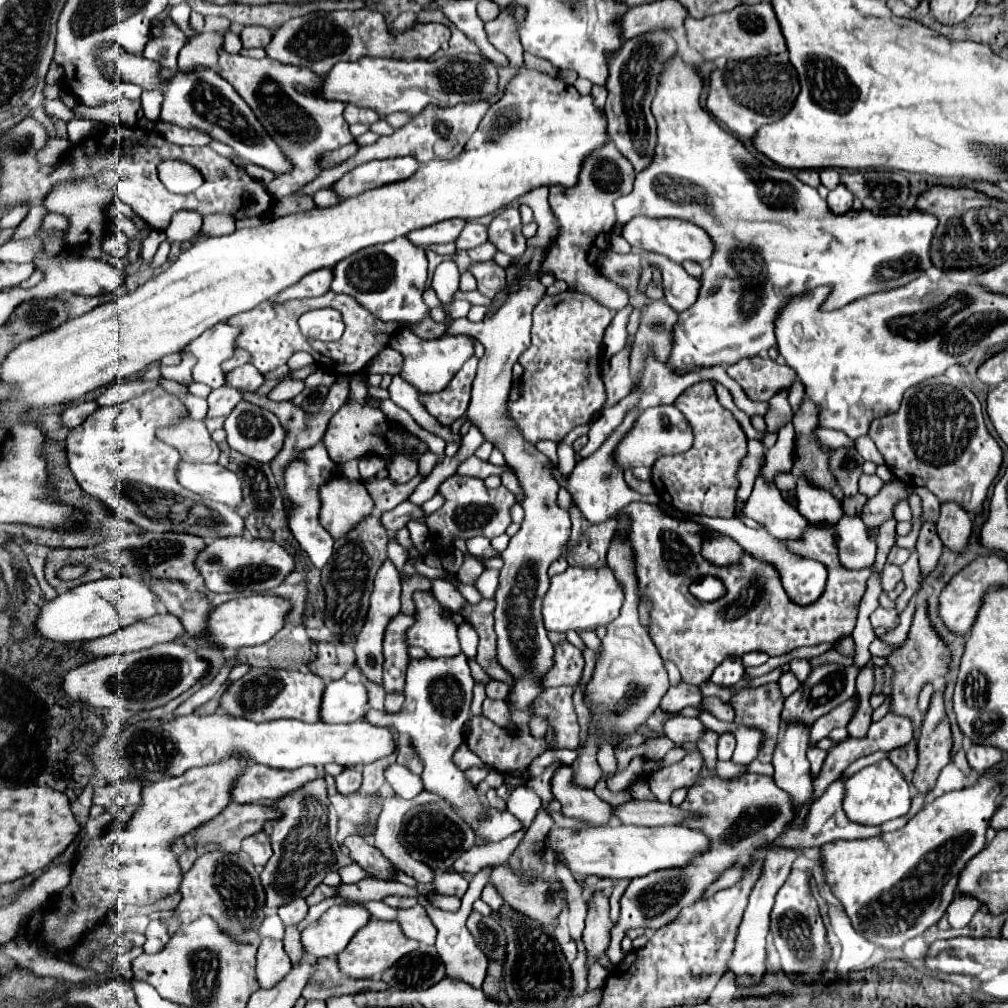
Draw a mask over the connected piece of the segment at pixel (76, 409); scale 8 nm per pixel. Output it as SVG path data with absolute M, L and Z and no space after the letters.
M90 400L90 402L80 402L80 404L76 404L76 406L70 406L70 408L66 408L66 410L60 414L62 424L68 426L68 428L76 428L76 426L80 426L96 408L98 408L98 404L92 402L92 400Z

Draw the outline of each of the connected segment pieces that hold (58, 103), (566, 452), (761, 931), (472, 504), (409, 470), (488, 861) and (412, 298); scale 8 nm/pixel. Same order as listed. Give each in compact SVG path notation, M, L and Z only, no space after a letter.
M46 98L46 100L44 100L44 108L46 108L46 112L48 112L52 118L60 118L60 120L64 120L64 122L68 122L68 120L74 118L74 116L72 116L72 110L66 108L62 100L48 100L48 98Z
M559 443L557 446L558 465L557 468L567 476L577 463L577 458L571 446Z
M770 848L760 872L760 878L756 880L756 886L750 892L750 904L746 908L746 916L742 918L738 938L736 938L736 948L734 954L728 962L728 968L736 974L738 990L750 990L754 988L762 974L764 974L764 958L766 958L766 934L768 934L768 924L770 924L770 910L774 906L774 896L784 884L784 880L790 874L792 862L800 856L800 850L788 850L788 848Z
M454 474L442 482L438 492L446 498L446 504L440 510L436 510L432 516L426 518L426 524L432 532L432 536L436 536L434 542L436 542L438 550L446 550L450 540L456 534L462 534L462 538L470 538L476 534L480 534L480 536L490 534L486 538L496 538L494 534L504 534L506 528L512 524L510 508L514 506L516 498L504 486L500 486L496 490L488 490L480 478Z
M394 456L388 460L388 478L394 482L394 484L402 484L402 482L408 482L412 480L416 474L418 474L418 464L414 460L408 460L408 458L400 458L400 456Z
M522 832L512 834L504 840L500 840L498 844L488 844L488 846L472 846L470 850L466 850L456 862L454 862L454 870L456 872L480 872L482 868L494 868L498 864L504 864L508 860L508 856L516 850L518 842L522 840Z
M396 238L384 246L368 246L368 250L360 250L352 254L352 258L344 258L344 262L336 262L332 274L334 280L330 290L354 296L380 320L418 322L428 312L428 306L422 300L428 276L426 250L408 242L408 238Z

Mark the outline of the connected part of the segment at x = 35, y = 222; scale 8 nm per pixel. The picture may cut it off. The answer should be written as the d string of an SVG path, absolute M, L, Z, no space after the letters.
M43 205L33 206L29 209L26 218L15 229L12 240L26 239L39 230L44 216L48 213Z

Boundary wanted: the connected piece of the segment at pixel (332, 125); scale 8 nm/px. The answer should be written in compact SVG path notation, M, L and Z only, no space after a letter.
M220 48L220 76L228 80L234 90L244 98L244 102L254 110L256 118L262 126L270 132L270 136L280 144L284 154L292 160L294 170L290 174L276 176L266 190L272 194L274 200L288 196L300 188L304 188L314 176L318 176L316 162L332 150L338 150L344 144L354 142L348 124L342 116L344 104L336 100L326 100L312 94L300 94L294 90L294 82L322 82L322 76L312 74L312 70L300 70L300 66L288 66L276 62L272 58L244 58L240 54L228 54Z

